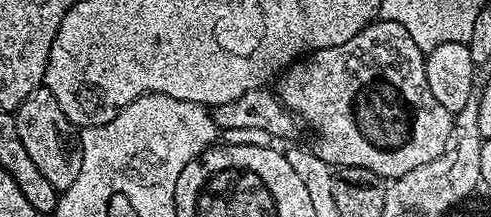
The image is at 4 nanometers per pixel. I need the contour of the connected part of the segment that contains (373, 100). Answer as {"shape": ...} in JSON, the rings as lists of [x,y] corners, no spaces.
{"shape":[[[380,18],[366,25],[358,34],[354,34],[354,38],[350,38],[350,42],[342,42],[342,46],[326,46],[317,52],[309,52],[307,56],[300,57],[296,63],[288,65],[278,80],[278,85],[280,84],[278,97],[290,109],[293,116],[299,118],[303,123],[305,120],[312,127],[312,132],[316,135],[314,151],[318,158],[322,158],[322,162],[332,165],[333,169],[370,170],[374,174],[378,174],[381,180],[391,182],[402,174],[410,174],[410,170],[418,170],[418,166],[426,166],[426,162],[434,162],[434,158],[438,158],[438,154],[442,154],[442,150],[446,146],[446,138],[450,138],[453,113],[448,112],[446,106],[442,106],[442,102],[438,102],[438,98],[434,98],[434,94],[430,94],[430,86],[426,82],[426,70],[424,69],[425,55],[426,53],[414,42],[414,38],[410,38],[408,31],[402,26],[398,26],[398,22]]]}

